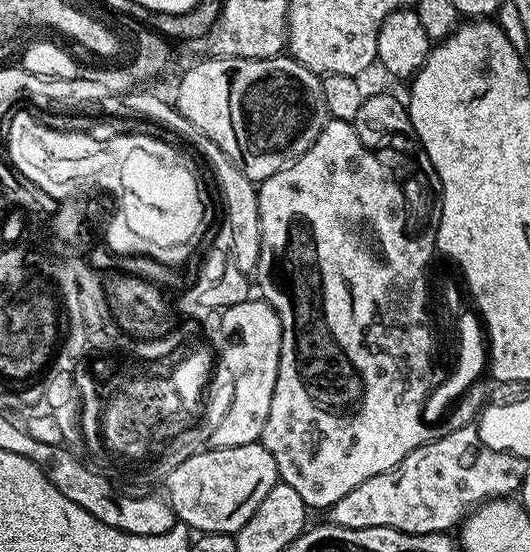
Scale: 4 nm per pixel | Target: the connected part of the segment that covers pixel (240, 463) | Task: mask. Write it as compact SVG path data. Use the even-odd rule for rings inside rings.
M263 443L238 445L234 449L214 447L183 461L167 476L166 498L177 520L193 532L235 535L250 521L254 509L262 505L262 497L270 493L277 481L274 457L270 457Z

